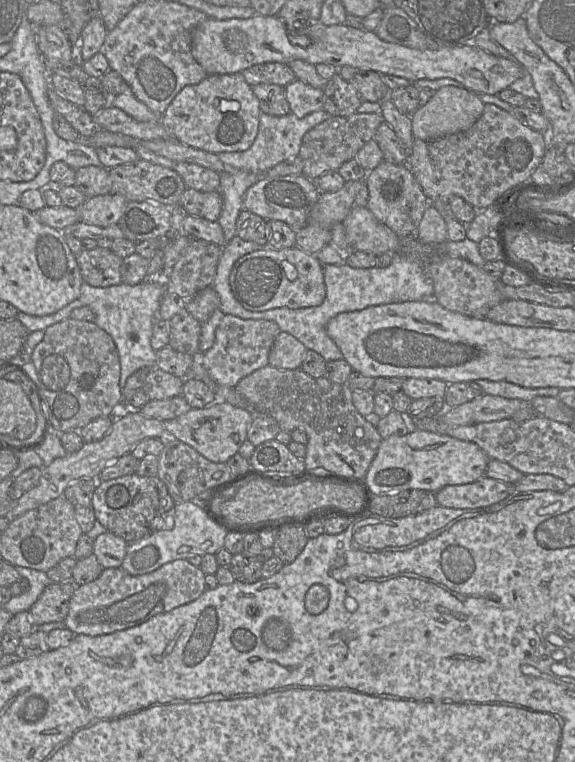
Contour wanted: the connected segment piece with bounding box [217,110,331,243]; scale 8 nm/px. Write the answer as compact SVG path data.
M324 110L312 112L302 118L298 118L292 112L284 116L273 116L261 112L259 116L259 128L257 136L251 147L245 151L221 152L217 156L224 163L235 170L235 173L220 174L220 193L223 200L222 211L217 220L221 225L226 243L236 234L236 221L243 209L243 197L257 181L270 178L264 174L278 163L291 158L297 158L303 136L313 127L331 117Z

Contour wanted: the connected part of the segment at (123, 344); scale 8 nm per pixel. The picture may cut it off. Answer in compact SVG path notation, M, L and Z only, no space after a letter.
M145 280L136 285L121 283L109 287L93 287L83 281L80 296L58 312L46 316L33 316L23 312L17 319L30 332L26 340L28 350L33 350L43 339L44 330L49 326L70 318L75 308L88 306L95 314L94 323L107 332L113 339L120 360L120 388L124 388L127 379L137 370L156 366L156 351L151 346L153 326L159 318L159 307L165 294L164 280Z

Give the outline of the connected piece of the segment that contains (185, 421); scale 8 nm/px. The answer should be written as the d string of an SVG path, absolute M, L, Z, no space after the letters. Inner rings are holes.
M217 400L207 407L192 408L174 419L163 422L169 435L188 444L211 462L226 463L238 453L240 446L247 440L247 431L252 420L253 415L248 410Z

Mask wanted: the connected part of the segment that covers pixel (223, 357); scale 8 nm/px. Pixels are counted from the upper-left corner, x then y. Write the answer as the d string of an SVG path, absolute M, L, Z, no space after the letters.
M225 314L216 329L213 346L203 353L203 366L217 384L235 387L241 379L268 365L269 352L280 332L279 326L270 320L242 319Z

